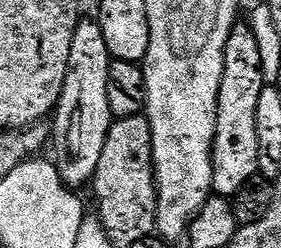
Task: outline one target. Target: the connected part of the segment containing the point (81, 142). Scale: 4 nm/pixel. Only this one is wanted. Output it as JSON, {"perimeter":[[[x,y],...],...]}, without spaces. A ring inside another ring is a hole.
{"perimeter":[[[78,20],[75,39],[71,39],[71,59],[67,63],[63,91],[51,121],[51,145],[57,148],[55,164],[63,183],[74,191],[81,191],[92,182],[103,155],[103,143],[107,143],[107,131],[115,120],[111,103],[107,103],[107,71],[111,71],[112,62],[100,20]]]}

